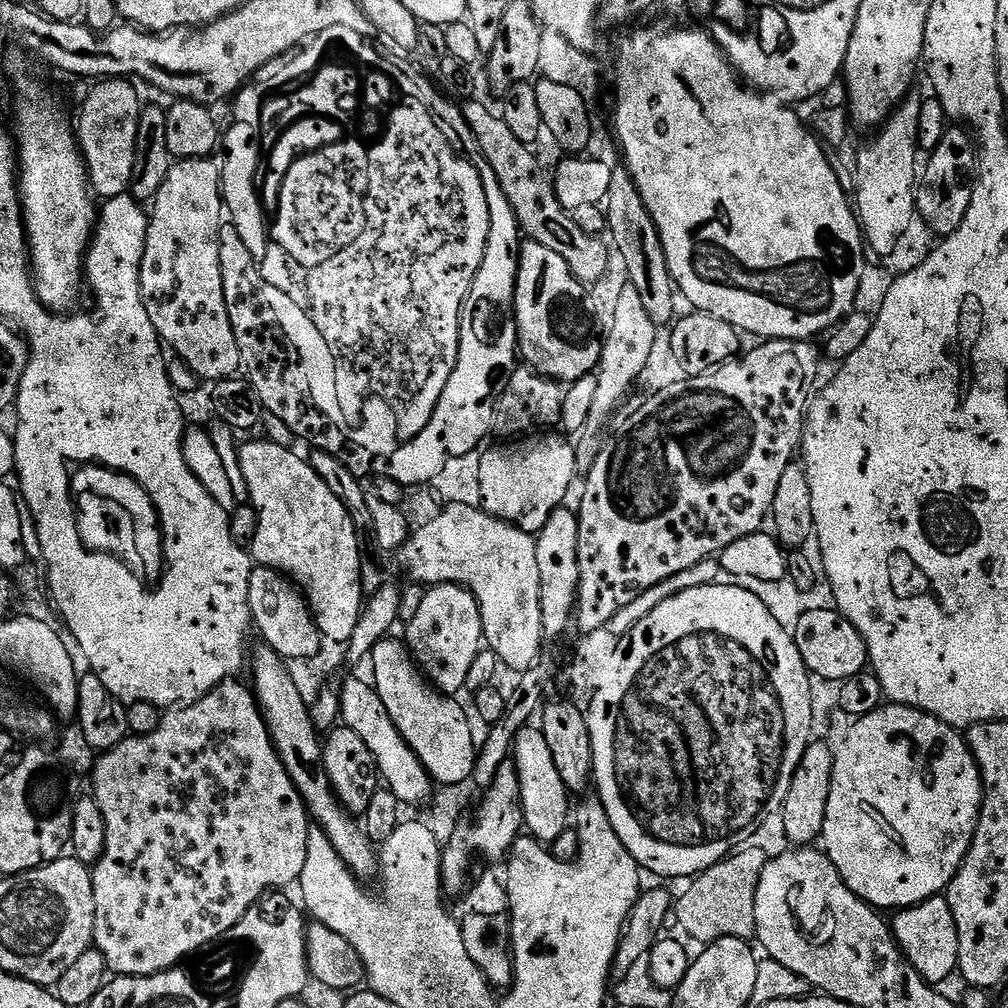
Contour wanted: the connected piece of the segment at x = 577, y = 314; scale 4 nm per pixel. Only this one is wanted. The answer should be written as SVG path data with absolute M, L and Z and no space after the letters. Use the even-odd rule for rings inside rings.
M528 238L521 243L514 305L518 356L525 365L531 366L549 380L573 382L595 373L600 367L605 337L596 329L592 312L584 305L584 292L585 285L572 273L570 266L566 266L566 258L562 258L562 254L554 254L554 250L550 250L550 246L541 240Z

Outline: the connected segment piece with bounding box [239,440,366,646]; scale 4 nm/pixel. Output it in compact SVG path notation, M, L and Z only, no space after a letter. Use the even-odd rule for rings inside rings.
M252 440L241 446L240 476L242 484L244 479L248 487L247 499L258 514L258 538L254 538L250 549L253 561L259 567L283 572L304 593L321 637L340 646L347 645L354 634L354 626L358 626L360 613L366 607L366 593L362 586L362 541L354 530L354 522L346 506L330 494L330 486L318 478L305 457L303 460L298 453L268 440Z

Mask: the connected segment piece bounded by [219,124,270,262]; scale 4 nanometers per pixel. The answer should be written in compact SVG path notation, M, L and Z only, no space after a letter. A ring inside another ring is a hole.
M229 125L223 133L220 148L224 150L224 160L219 161L220 165L220 183L224 194L224 206L227 215L230 217L230 223L236 227L236 236L242 238L250 250L250 254L257 262L263 262L266 258L268 244L264 243L270 236L270 228L266 223L264 225L264 212L260 209L260 200L258 189L252 185L252 170L254 170L254 156L256 156L256 136L250 126L239 126L233 130ZM253 237L264 240L261 244L255 244Z

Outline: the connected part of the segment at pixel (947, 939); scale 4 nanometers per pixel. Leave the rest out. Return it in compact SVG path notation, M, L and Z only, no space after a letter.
M943 895L931 896L929 900L916 904L913 908L899 909L895 916L896 921L893 919L890 924L892 934L901 952L914 966L914 970L918 970L923 980L927 980L933 986L940 986L943 985L943 980L957 975L960 966L958 926Z

